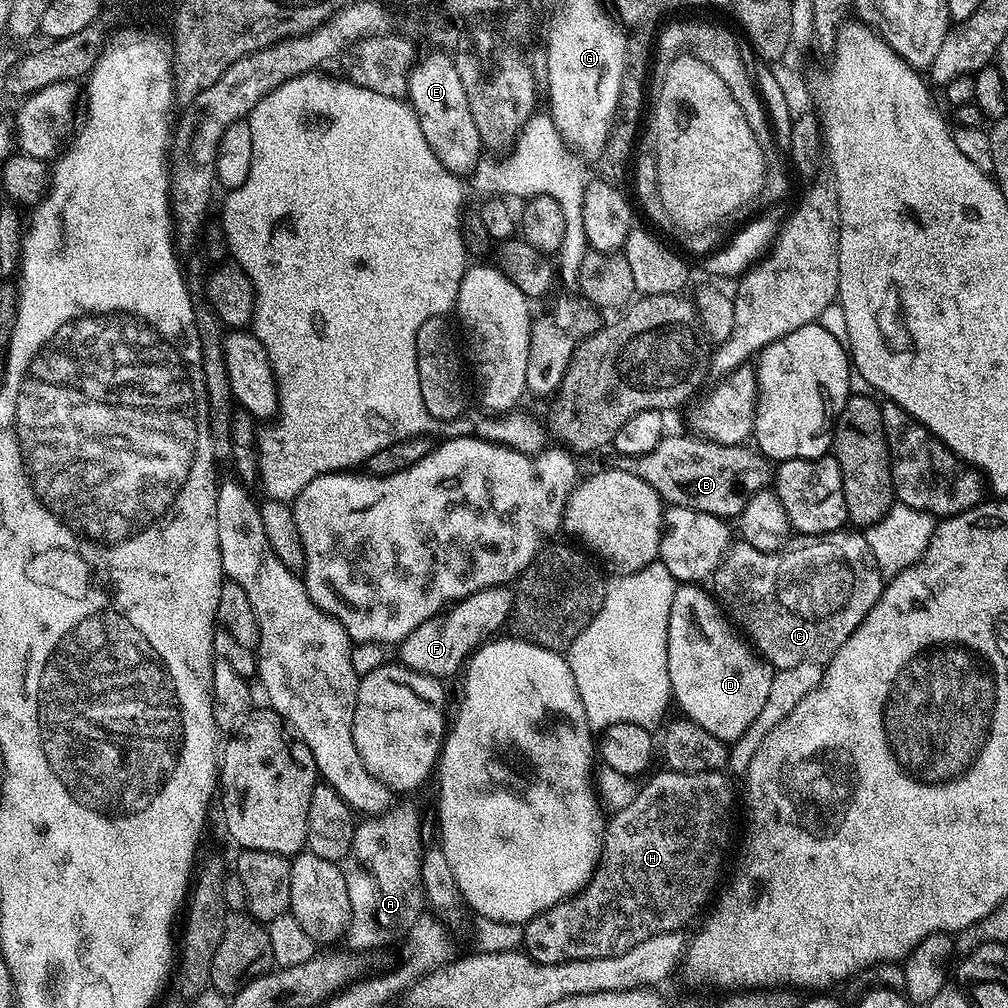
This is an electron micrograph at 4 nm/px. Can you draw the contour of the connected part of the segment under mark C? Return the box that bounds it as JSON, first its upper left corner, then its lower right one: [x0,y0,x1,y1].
[710,530,886,670]

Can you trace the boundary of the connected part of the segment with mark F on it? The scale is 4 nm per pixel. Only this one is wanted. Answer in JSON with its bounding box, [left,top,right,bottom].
[398,586,516,678]

